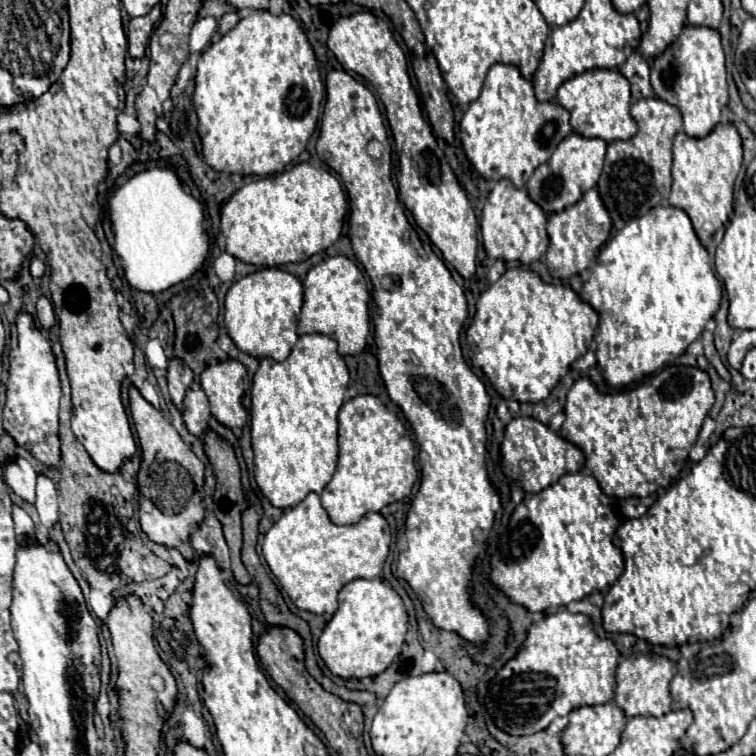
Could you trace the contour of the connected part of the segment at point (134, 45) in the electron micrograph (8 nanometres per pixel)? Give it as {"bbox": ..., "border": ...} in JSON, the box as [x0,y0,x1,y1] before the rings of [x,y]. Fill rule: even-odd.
{"bbox":[128,5,162,59],"border":[[[156,5],[148,15],[130,19],[130,25],[128,25],[128,53],[130,53],[132,59],[144,55],[146,45],[150,41],[150,35],[154,31],[156,23],[160,21],[160,17],[162,17],[162,11],[160,11],[160,5]]]}

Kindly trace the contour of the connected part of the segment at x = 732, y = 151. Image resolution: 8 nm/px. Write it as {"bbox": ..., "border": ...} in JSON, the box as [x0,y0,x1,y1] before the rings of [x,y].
{"bbox":[668,125,742,243],"border":[[[718,125],[704,139],[678,133],[674,137],[672,155],[672,191],[668,201],[672,207],[682,209],[690,217],[698,239],[708,243],[732,213],[734,179],[742,165],[742,139],[734,125]]]}

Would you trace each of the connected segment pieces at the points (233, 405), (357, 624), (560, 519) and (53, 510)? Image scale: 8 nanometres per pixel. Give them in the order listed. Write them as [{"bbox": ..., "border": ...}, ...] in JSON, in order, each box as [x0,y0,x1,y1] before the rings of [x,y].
[{"bbox":[200,359,250,427],"border":[[[236,359],[208,365],[200,375],[200,385],[210,401],[210,413],[226,427],[244,427],[246,409],[242,399],[250,389],[250,377]]]},{"bbox":[318,578,408,679],"border":[[[380,578],[354,579],[340,589],[338,601],[338,611],[318,639],[322,661],[342,679],[380,675],[400,653],[408,631],[408,613],[400,595]]]},{"bbox":[490,473,624,613],"border":[[[568,473],[514,509],[508,523],[508,533],[504,537],[504,553],[500,541],[498,549],[490,557],[490,583],[498,587],[512,603],[522,605],[532,613],[568,605],[570,601],[584,599],[594,591],[606,591],[624,571],[622,551],[612,543],[618,525],[620,521],[612,499],[602,493],[598,481],[592,475]]]},{"bbox":[34,475,58,529],"border":[[[38,475],[36,483],[36,501],[34,507],[38,509],[40,521],[50,529],[58,521],[58,493],[54,483],[46,475]]]}]

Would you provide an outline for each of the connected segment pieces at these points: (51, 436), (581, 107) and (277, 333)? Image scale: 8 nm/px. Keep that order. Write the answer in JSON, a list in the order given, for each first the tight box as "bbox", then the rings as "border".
[{"bbox":[2,313,60,467],"border":[[[18,313],[18,349],[10,351],[8,383],[6,383],[6,405],[2,409],[4,429],[14,441],[48,467],[58,467],[60,461],[60,439],[58,439],[58,403],[60,403],[60,379],[56,371],[54,353],[50,341],[42,337],[34,325],[30,313]]]},{"bbox":[558,69,638,143],"border":[[[592,69],[564,81],[558,89],[558,103],[570,113],[572,131],[582,137],[598,137],[606,143],[616,139],[632,139],[638,131],[636,121],[630,117],[630,83],[618,71]]]},{"bbox":[224,267,302,361],"border":[[[276,267],[260,269],[236,281],[224,299],[224,323],[230,339],[236,347],[252,357],[270,357],[274,361],[284,361],[296,339],[298,315],[302,309],[302,283]]]}]

